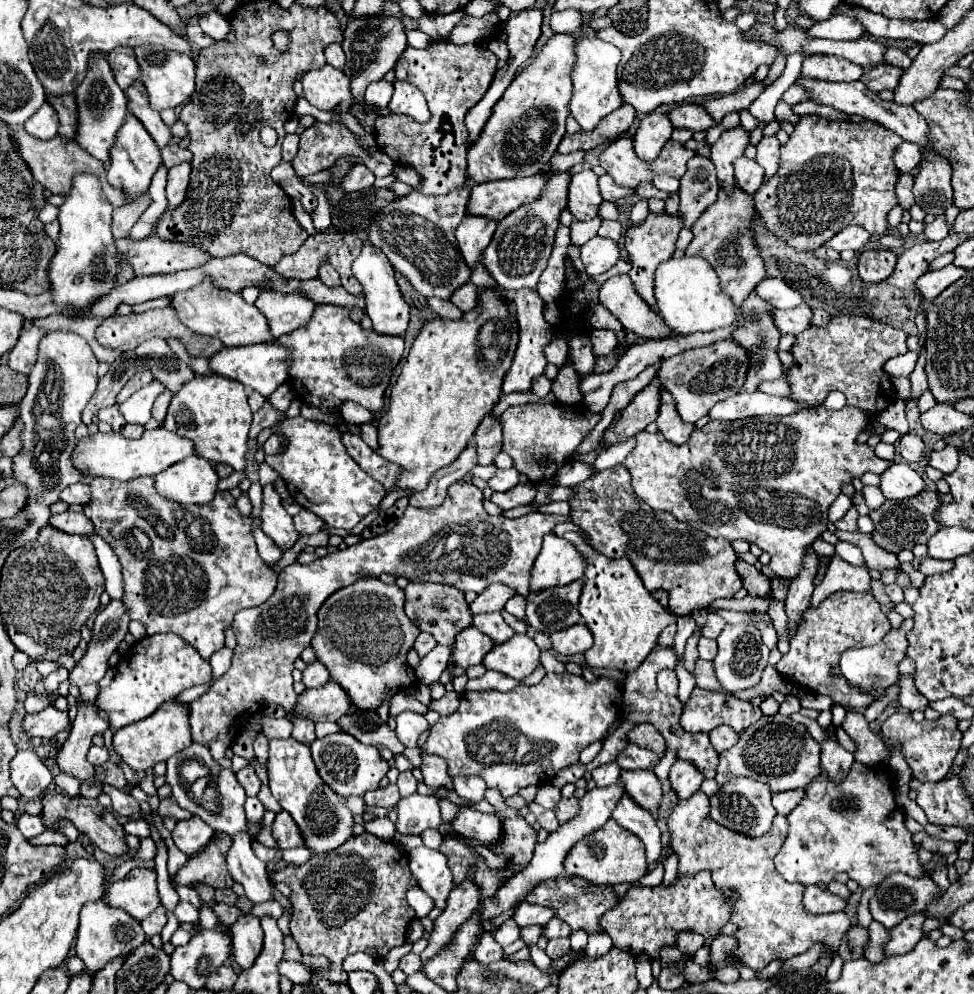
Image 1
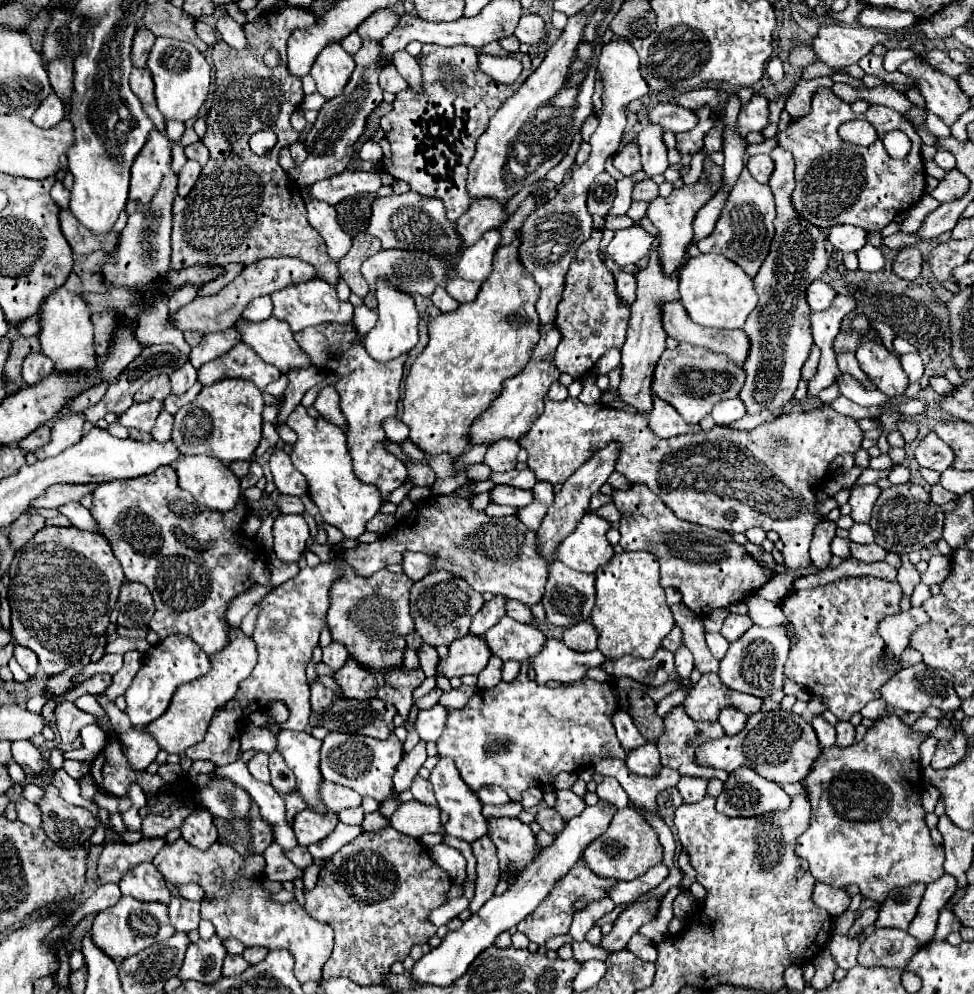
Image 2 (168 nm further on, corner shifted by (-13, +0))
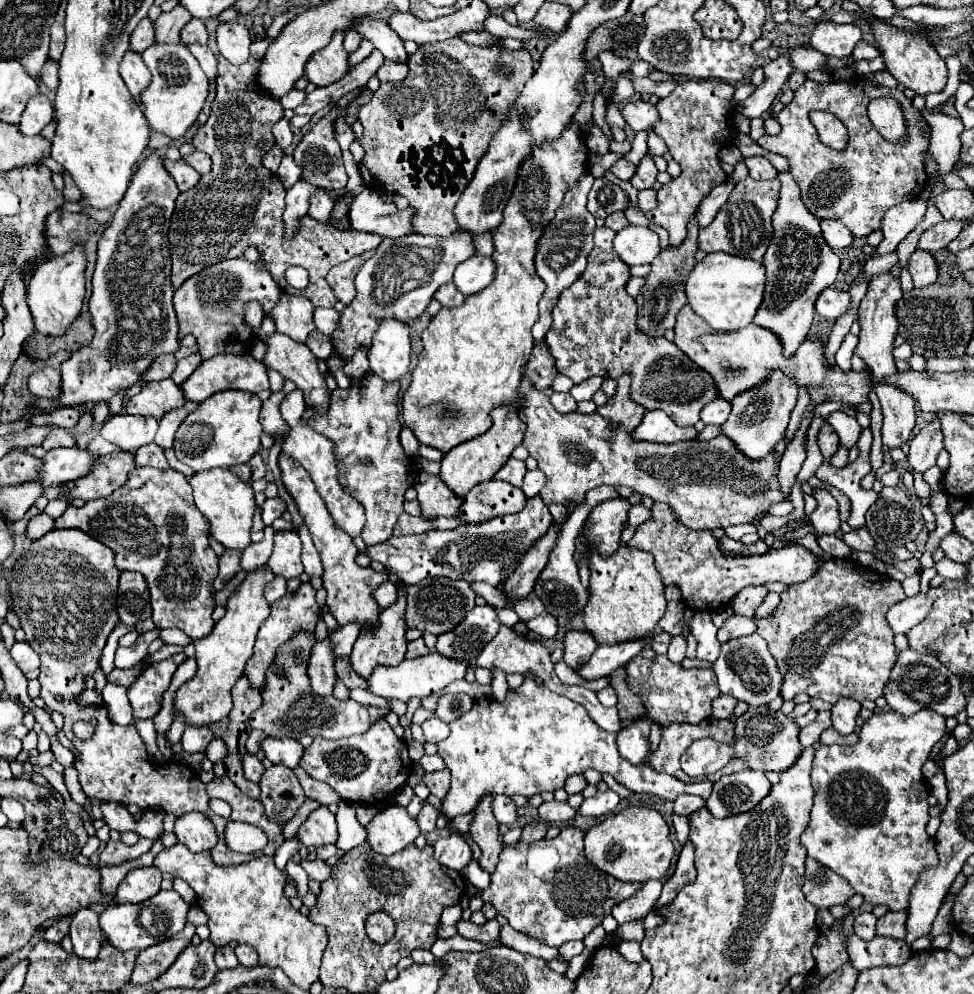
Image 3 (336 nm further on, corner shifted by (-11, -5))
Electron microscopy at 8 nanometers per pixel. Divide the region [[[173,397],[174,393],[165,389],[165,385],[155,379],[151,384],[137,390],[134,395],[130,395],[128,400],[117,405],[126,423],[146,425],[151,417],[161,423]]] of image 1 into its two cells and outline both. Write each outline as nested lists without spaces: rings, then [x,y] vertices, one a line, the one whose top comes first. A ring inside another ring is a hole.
[[[155,379],[151,384],[137,390],[134,395],[130,395],[128,400],[117,403],[120,414],[124,416],[126,423],[146,425],[151,418],[154,402],[163,389],[165,389],[165,385]]]
[[[163,389],[154,402],[151,417],[155,418],[159,423],[163,422],[173,397],[174,393],[171,390]]]

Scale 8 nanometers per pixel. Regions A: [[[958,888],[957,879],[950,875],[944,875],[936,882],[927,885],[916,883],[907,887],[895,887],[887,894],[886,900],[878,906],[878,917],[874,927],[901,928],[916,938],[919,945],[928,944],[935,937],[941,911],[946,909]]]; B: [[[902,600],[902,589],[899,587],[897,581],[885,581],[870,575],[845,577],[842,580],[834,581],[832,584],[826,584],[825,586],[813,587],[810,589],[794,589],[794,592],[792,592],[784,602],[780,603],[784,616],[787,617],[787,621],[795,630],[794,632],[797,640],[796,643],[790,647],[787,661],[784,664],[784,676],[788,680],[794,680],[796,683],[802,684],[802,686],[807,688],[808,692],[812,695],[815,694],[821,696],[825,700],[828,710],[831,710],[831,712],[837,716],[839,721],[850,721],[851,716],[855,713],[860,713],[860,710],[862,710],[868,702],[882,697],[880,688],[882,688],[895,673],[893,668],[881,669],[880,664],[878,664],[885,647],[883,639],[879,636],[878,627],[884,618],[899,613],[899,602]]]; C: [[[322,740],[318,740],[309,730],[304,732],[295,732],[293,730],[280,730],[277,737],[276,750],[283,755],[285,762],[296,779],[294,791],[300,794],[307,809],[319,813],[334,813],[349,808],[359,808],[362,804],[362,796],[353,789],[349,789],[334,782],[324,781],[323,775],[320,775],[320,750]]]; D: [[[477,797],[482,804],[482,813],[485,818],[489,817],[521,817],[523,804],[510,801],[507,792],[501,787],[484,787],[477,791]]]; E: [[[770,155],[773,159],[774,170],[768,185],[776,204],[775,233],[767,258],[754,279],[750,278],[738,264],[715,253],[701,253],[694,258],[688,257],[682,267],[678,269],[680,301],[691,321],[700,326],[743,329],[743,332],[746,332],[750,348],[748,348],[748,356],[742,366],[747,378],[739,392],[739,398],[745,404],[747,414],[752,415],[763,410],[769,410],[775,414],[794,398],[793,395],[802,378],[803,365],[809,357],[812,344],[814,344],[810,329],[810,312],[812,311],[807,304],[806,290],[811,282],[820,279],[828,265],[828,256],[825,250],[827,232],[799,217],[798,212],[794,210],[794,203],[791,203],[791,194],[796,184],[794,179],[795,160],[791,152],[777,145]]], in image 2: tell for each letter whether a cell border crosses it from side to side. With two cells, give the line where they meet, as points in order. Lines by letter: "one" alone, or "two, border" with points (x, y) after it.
A: two, border (926, 885), (915, 915), (906, 930)
B: one
C: two, border (323, 780), (320, 783), (320, 797), (331, 811)
D: two, border (510, 801), (499, 805), (482, 805)
E: two, border (754, 279), (753, 288), (757, 294), (757, 302), (741, 326), (742, 328)

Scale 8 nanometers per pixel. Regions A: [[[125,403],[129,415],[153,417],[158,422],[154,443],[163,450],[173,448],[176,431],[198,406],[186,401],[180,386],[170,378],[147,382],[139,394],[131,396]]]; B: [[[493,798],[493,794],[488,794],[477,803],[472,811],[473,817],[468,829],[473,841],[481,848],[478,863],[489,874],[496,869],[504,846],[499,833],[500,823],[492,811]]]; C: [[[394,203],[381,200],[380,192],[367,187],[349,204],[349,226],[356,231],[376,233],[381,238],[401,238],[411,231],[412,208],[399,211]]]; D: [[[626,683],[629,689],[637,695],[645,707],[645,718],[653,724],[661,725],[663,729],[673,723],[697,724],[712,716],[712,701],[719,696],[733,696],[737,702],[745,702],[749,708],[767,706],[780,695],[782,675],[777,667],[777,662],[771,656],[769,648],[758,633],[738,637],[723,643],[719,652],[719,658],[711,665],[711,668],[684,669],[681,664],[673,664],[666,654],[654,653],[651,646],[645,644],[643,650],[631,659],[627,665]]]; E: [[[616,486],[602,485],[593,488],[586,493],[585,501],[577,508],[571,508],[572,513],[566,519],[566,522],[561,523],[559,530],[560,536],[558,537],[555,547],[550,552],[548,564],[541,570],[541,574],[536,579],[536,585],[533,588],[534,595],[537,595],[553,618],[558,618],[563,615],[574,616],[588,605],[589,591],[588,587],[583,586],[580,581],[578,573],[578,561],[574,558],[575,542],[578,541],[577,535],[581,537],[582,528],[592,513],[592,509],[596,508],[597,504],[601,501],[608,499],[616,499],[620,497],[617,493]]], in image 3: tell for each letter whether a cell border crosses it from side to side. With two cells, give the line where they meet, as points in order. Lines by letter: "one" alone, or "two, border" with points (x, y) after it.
A: two, border (186, 401), (179, 407), (167, 411), (157, 421)
B: one
C: one
D: two, border (709, 668), (713, 671), (720, 693)
E: one

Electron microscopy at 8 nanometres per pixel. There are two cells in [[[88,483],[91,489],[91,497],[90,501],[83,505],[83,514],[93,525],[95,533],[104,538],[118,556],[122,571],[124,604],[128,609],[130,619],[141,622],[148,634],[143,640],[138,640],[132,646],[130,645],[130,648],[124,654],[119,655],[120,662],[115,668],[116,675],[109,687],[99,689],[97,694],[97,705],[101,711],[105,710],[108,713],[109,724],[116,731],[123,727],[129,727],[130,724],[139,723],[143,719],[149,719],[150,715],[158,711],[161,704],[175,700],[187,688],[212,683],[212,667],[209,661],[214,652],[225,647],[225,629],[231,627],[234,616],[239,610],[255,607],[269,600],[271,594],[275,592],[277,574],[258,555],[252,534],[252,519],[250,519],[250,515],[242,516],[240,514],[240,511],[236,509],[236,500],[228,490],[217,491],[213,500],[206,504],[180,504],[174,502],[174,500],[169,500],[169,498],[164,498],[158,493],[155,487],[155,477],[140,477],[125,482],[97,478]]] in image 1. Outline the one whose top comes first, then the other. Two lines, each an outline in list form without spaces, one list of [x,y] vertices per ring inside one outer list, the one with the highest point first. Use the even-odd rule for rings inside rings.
[[[140,477],[127,480],[125,482],[109,479],[92,479],[88,482],[91,489],[90,501],[83,505],[83,514],[93,525],[95,533],[106,540],[110,548],[114,549],[120,561],[123,580],[123,601],[130,614],[132,621],[141,622],[149,636],[158,633],[177,634],[194,647],[198,654],[206,661],[214,652],[225,647],[225,629],[231,627],[234,616],[239,610],[251,608],[269,600],[271,594],[275,592],[277,574],[266,565],[266,562],[258,555],[254,535],[252,534],[252,519],[249,516],[242,516],[236,509],[236,500],[230,491],[217,491],[213,500],[206,504],[180,504],[164,498],[158,493],[155,487],[155,477]]]
[[[158,633],[152,636],[147,635],[143,640],[134,642],[130,648],[120,654],[120,662],[115,668],[114,676],[109,687],[99,689],[97,694],[97,705],[100,710],[105,710],[109,716],[109,724],[114,731],[123,727],[129,727],[130,724],[139,723],[143,719],[149,719],[150,715],[158,711],[161,704],[168,703],[169,700],[175,700],[180,693],[187,688],[199,686],[204,683],[212,683],[212,667],[209,661],[204,660],[194,647],[190,646],[173,633]]]

